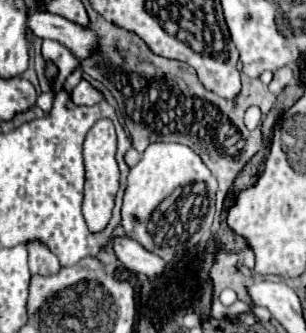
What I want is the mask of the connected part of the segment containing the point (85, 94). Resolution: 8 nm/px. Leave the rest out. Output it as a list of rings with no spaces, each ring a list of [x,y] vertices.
[[[80,81],[70,97],[76,105],[94,105],[94,103],[102,101],[102,95],[88,81]]]

